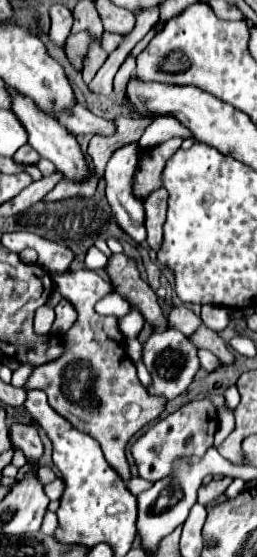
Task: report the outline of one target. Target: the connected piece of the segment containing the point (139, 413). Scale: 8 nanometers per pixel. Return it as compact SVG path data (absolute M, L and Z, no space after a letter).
M93 270L67 272L55 276L53 282L59 294L75 306L77 322L63 334L63 354L37 366L25 388L45 390L51 408L75 428L93 436L103 446L105 460L125 482L129 482L131 468L125 456L125 446L133 434L161 416L167 400L155 398L139 382L135 364L125 352L125 338L119 330L119 320L115 316L101 316L95 312L95 302L107 296L113 286Z

